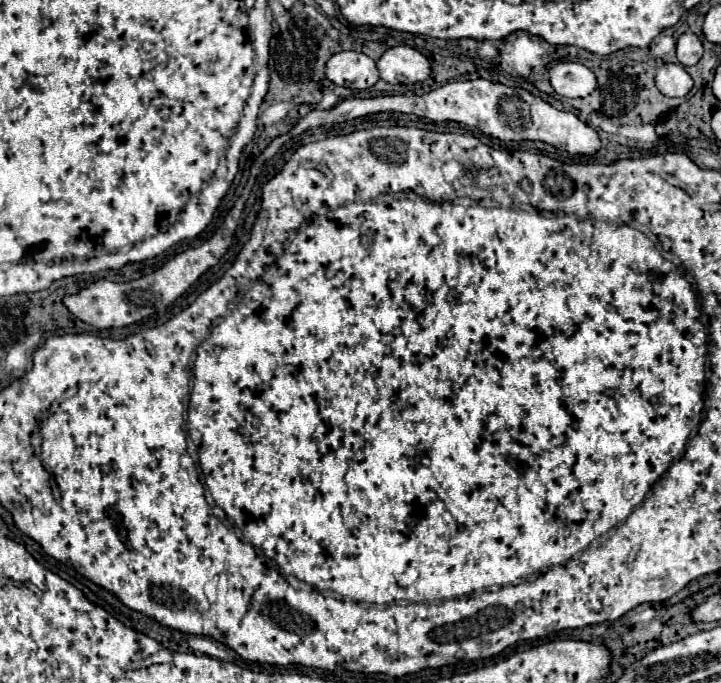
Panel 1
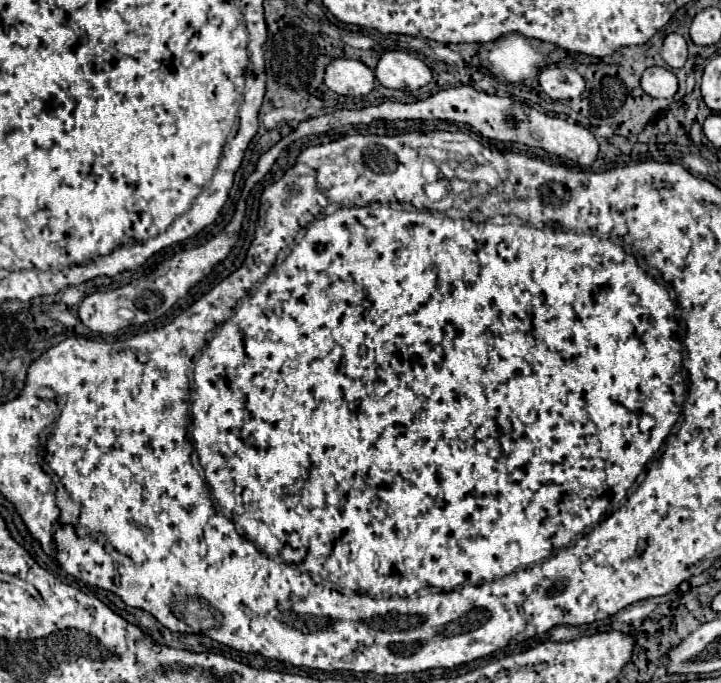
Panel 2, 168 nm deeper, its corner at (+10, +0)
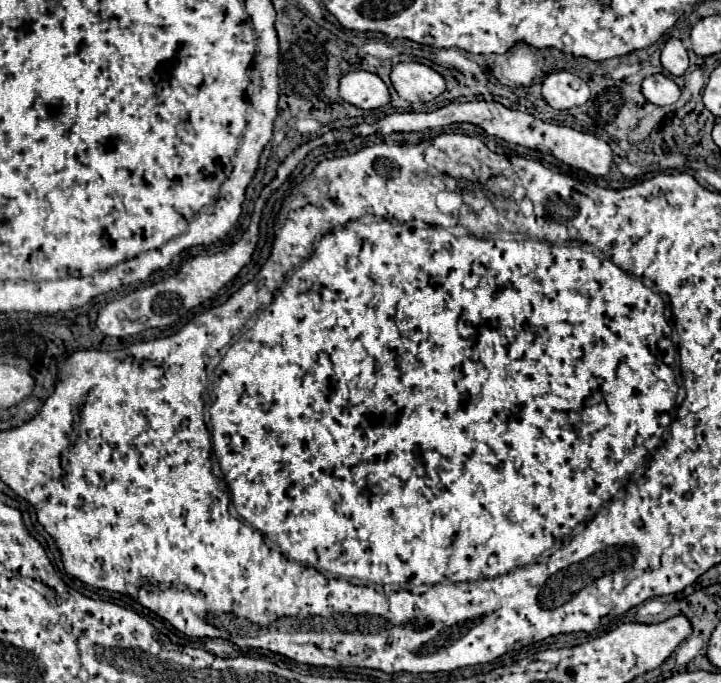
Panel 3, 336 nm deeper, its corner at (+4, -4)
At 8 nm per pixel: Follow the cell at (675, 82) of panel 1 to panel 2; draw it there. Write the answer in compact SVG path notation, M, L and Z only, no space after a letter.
M650 67L642 73L640 85L650 97L672 97L678 91L678 79L664 67Z

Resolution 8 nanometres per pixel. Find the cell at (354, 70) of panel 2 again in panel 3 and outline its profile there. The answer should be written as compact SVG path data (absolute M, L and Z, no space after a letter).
M352 71L340 79L340 97L360 109L378 109L390 101L390 91L378 75Z

